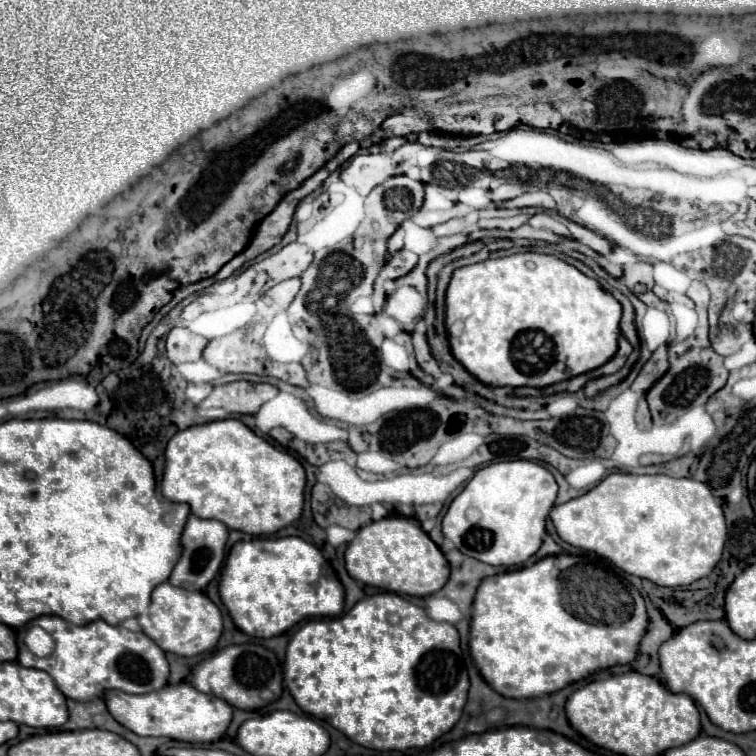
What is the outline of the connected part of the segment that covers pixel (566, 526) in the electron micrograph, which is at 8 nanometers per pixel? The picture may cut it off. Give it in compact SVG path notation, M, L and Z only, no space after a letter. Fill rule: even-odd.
M609 474L593 490L565 504L553 506L549 512L559 538L571 546L603 556L627 574L651 580L657 586L689 586L691 582L707 576L721 560L727 540L727 524L721 504L711 494L709 486L693 478L671 476L637 476L637 474Z

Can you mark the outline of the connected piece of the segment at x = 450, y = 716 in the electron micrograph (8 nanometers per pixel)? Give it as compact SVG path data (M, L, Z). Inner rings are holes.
M388 591L359 600L343 616L309 620L287 646L283 682L303 712L317 720L327 720L349 740L378 751L431 746L455 726L469 690L457 628L429 620L423 608ZM389 612L399 614L401 622L397 626L387 622Z

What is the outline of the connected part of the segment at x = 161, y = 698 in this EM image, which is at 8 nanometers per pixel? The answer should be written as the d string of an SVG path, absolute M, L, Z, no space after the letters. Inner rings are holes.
M181 682L175 686L167 684L161 690L153 690L149 694L139 694L139 696L133 696L121 690L105 690L103 700L111 716L135 734L167 736L167 738L191 742L191 744L219 740L225 734L233 714L233 708L227 702L223 702L221 698L213 698L209 694L201 694L189 682Z

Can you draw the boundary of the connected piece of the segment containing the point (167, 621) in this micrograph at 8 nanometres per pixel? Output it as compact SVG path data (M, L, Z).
M169 582L159 584L151 594L151 604L147 615L137 620L143 632L161 646L165 652L173 652L179 656L197 656L201 652L211 650L223 630L219 608L201 592L189 592L179 586L171 586Z

